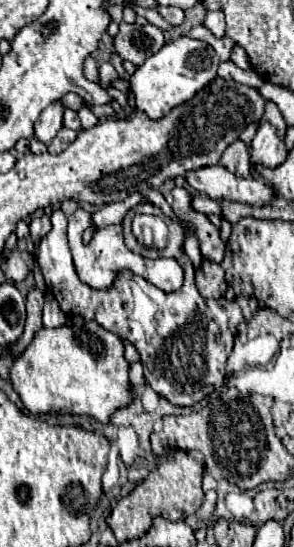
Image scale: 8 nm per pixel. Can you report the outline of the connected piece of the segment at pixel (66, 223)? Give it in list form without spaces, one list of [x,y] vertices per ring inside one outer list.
[[[142,203],[134,207],[132,211],[128,211],[122,221],[124,235],[126,235],[126,247],[130,251],[140,251],[140,255],[144,257],[156,257],[156,249],[148,249],[140,245],[136,237],[132,235],[132,217],[138,213],[156,215],[168,223],[170,243],[166,249],[160,251],[160,257],[172,257],[182,265],[184,269],[182,289],[174,293],[164,293],[142,277],[138,281],[132,273],[122,273],[120,277],[116,277],[112,287],[106,291],[90,289],[88,285],[84,285],[74,271],[70,245],[68,245],[73,232],[79,234],[92,225],[92,215],[84,209],[78,209],[68,219],[62,211],[52,213],[52,229],[40,241],[36,259],[46,279],[46,287],[52,291],[52,295],[56,297],[64,313],[80,313],[88,321],[94,319],[106,331],[112,331],[122,339],[128,339],[140,353],[146,383],[158,395],[166,397],[172,405],[192,407],[194,403],[202,401],[206,395],[210,395],[212,391],[224,385],[226,361],[228,361],[228,355],[232,353],[236,327],[240,321],[248,321],[260,305],[254,297],[242,297],[242,295],[236,297],[234,301],[216,299],[216,321],[214,321],[208,315],[208,309],[210,309],[208,301],[198,293],[198,289],[194,289],[194,269],[192,269],[194,265],[182,251],[182,245],[184,245],[182,225],[174,223],[152,203]]]

